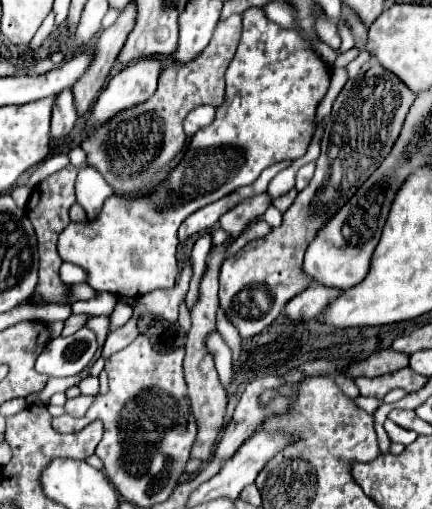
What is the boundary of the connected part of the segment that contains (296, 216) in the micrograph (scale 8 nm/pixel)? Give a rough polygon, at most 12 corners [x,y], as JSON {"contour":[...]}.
{"contour":[[347,81],[311,183],[221,265],[243,339],[313,283],[307,245],[391,153],[415,95]]}

